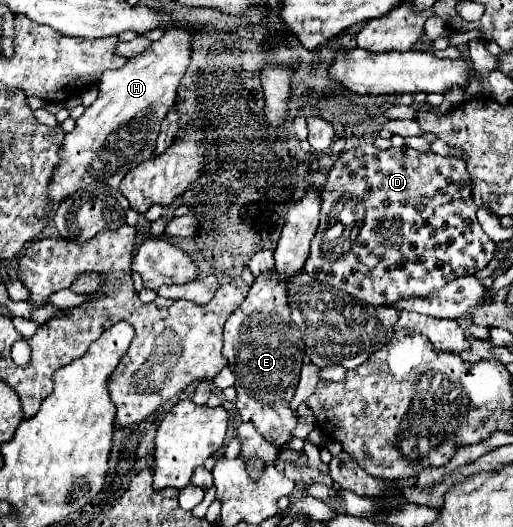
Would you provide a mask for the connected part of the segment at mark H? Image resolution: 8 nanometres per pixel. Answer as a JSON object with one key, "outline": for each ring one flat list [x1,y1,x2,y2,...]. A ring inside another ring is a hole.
{"outline":[[176,26,170,32,164,32,164,36,152,42,142,54,130,58,124,64,124,68,108,70,102,74,98,84,100,94,96,102,84,110,84,114,76,120,76,128,64,138,64,146,60,152,62,160,52,176,52,184,48,190,52,202,60,202,66,196,74,194,76,190,84,188,86,184,94,184,94,182,104,182,112,188,118,188,120,180,128,170,154,156,154,146,156,146,154,142,160,134,160,124,168,114,168,108,172,108,176,102,178,84,192,58,192,42,194,42,194,32,190,28]]}

